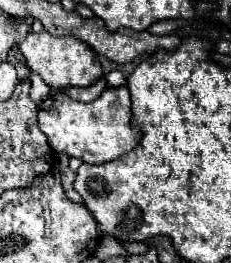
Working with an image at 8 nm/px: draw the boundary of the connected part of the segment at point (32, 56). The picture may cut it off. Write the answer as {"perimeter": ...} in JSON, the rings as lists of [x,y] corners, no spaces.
{"perimeter":[[[45,30],[39,34],[31,32],[29,38],[19,44],[19,50],[29,70],[39,74],[43,82],[55,92],[71,86],[89,86],[95,78],[101,78],[101,66],[93,50],[89,50],[89,46],[85,46],[83,42],[77,42],[77,38],[53,38],[51,34],[45,34]]]}

